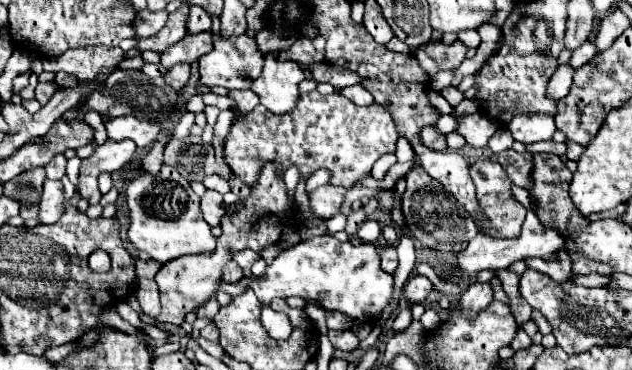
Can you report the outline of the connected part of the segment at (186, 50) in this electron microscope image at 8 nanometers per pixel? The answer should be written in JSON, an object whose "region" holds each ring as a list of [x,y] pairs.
{"region":[[[197,33],[197,35],[185,35],[179,43],[169,47],[167,51],[161,53],[161,65],[163,67],[173,67],[177,63],[195,63],[201,55],[209,53],[213,49],[211,43],[211,33]]]}

